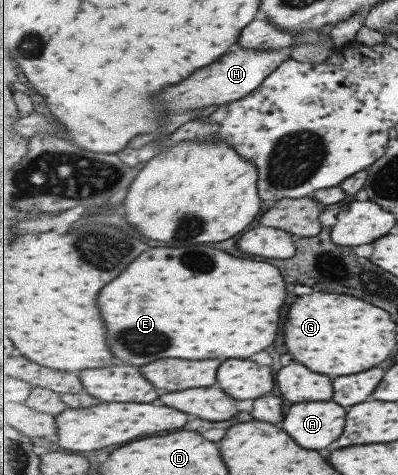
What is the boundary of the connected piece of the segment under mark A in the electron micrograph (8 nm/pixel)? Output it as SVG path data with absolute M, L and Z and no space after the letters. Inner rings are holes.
M337 402L295 404L285 416L283 428L309 450L321 450L339 440L345 430L347 410Z

